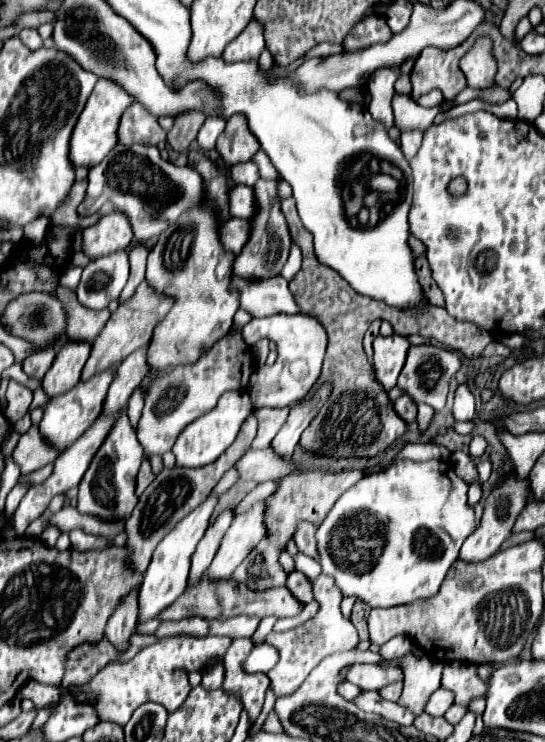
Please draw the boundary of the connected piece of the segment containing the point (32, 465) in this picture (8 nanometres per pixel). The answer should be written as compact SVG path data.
M30 426L30 430L20 436L20 442L12 454L14 464L20 468L22 474L30 474L30 472L54 462L56 456L58 456L58 452L42 440L38 426Z

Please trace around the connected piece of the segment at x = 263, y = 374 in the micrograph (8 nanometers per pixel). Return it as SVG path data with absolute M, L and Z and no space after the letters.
M276 314L272 318L254 318L254 320L250 320L242 329L242 336L244 341L251 347L259 340L268 338L278 348L276 362L270 368L260 368L260 370L254 372L254 376L250 376L248 394L250 394L252 402L254 402L254 408L262 408L262 406L294 406L296 402L300 402L304 398L304 394L312 388L312 384L320 376L322 360L324 360L324 354L326 354L326 342L328 342L322 322L318 322L316 318L308 318L308 314Z

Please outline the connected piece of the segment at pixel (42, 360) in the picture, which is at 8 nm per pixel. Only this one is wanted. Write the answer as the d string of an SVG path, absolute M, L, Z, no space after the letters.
M54 348L38 350L38 352L30 354L30 356L24 360L24 372L26 372L30 378L42 380L44 374L50 370L54 358L56 358L56 350L54 350Z

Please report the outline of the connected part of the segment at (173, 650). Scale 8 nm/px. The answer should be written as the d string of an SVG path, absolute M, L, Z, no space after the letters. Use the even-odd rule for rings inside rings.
M188 634L170 636L166 640L160 640L152 646L142 648L128 662L112 662L112 664L104 666L88 684L74 684L74 686L70 686L70 690L74 694L94 694L96 696L94 710L96 710L98 718L124 726L130 720L132 712L140 704L150 702L150 700L160 702L170 712L174 712L190 692L188 674L192 670L204 670L212 662L214 662L214 666L220 664L228 646L230 646L230 638L226 638L226 636L204 636L204 638L196 638L196 636L188 636Z

